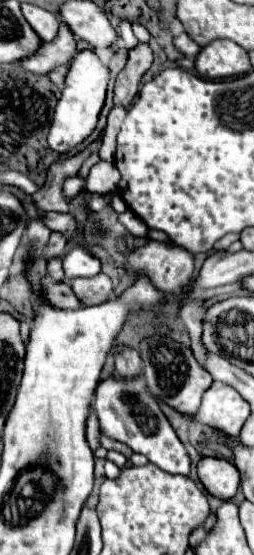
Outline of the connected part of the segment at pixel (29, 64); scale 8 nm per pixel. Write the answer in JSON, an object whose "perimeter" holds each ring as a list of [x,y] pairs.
{"perimeter":[[[60,21],[60,29],[54,41],[42,43],[32,55],[18,61],[18,65],[30,73],[48,75],[58,67],[68,67],[76,55],[76,35],[72,29]]]}

